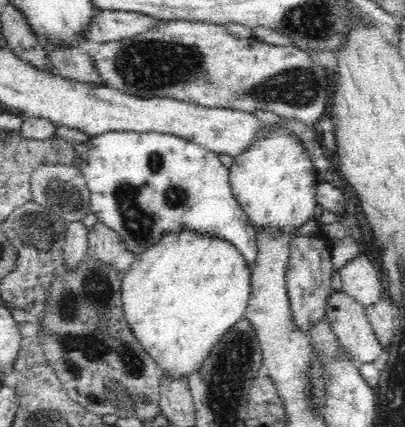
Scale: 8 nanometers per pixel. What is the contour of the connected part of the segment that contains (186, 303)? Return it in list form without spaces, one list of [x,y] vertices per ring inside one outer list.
[[[180,226],[165,231],[142,253],[123,276],[123,303],[127,319],[142,346],[151,353],[160,370],[190,375],[204,361],[211,347],[243,318],[252,292],[252,268],[234,242],[215,233]]]

